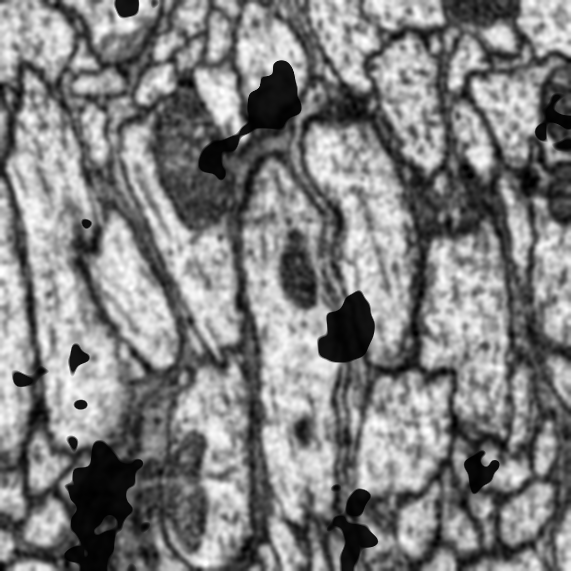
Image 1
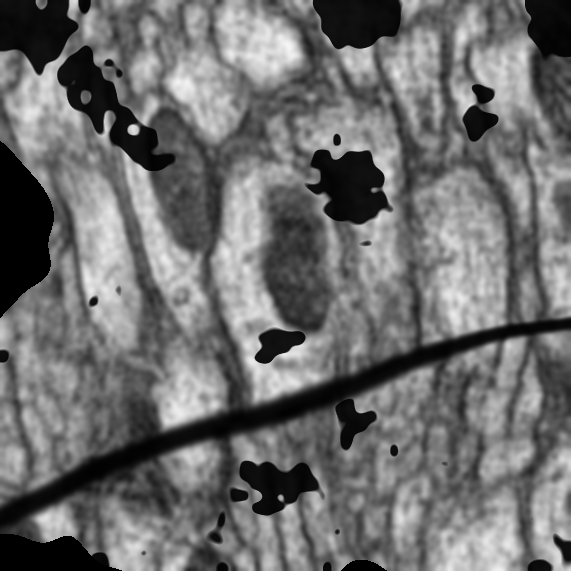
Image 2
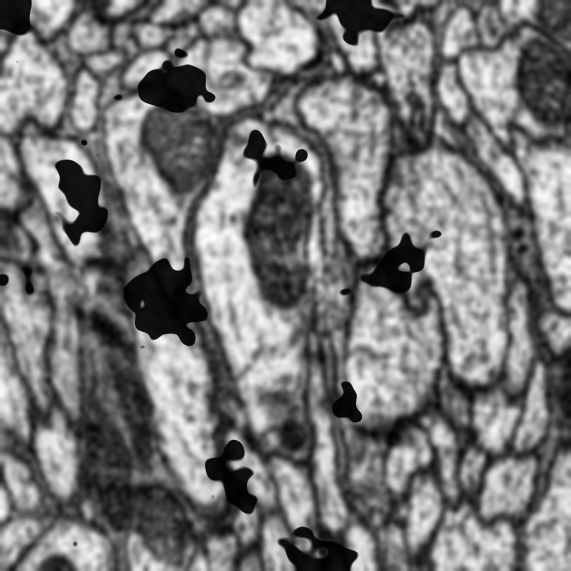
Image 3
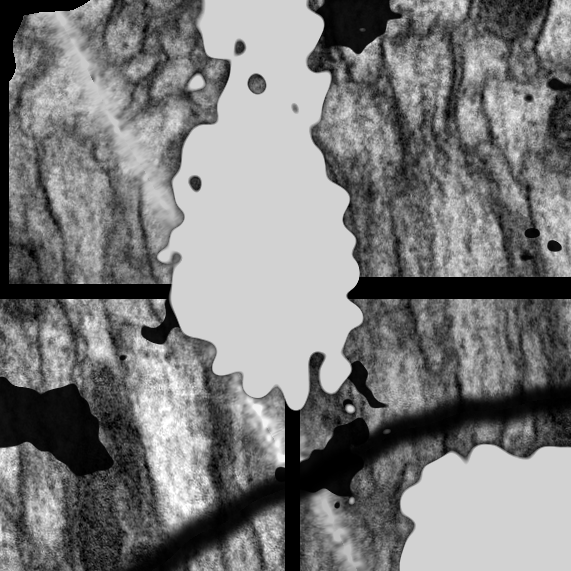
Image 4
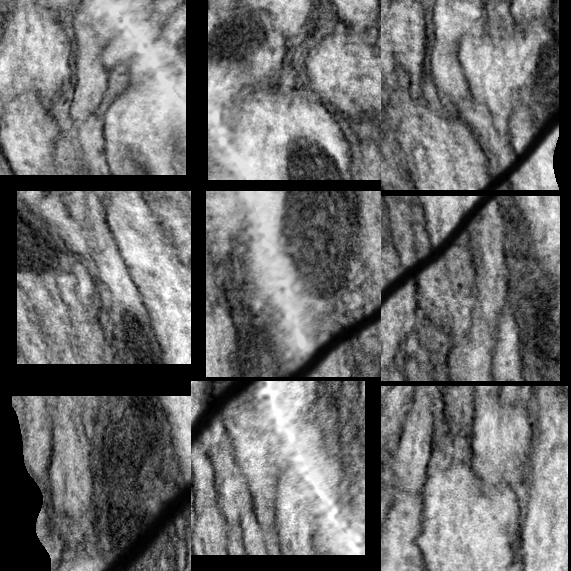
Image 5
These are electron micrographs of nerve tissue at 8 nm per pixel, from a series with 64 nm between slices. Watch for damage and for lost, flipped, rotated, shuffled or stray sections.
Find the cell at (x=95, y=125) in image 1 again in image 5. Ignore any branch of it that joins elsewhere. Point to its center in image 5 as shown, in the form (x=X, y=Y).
(x=91, y=75)

